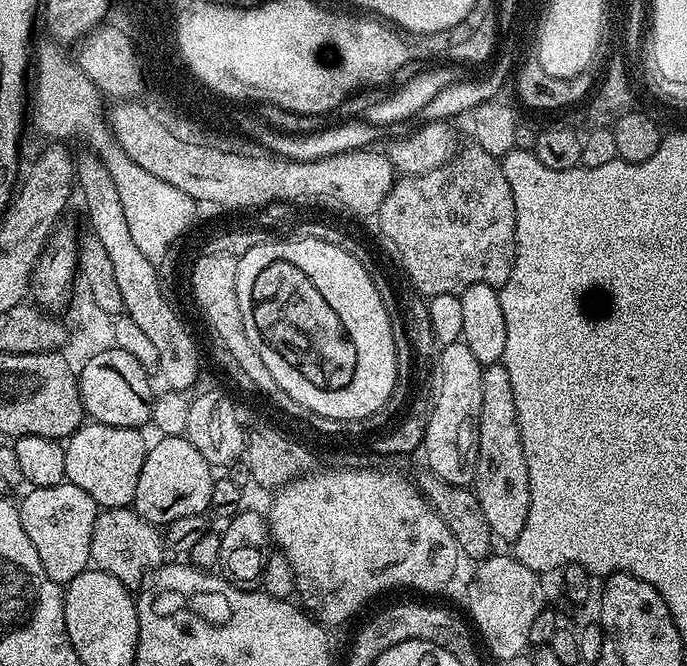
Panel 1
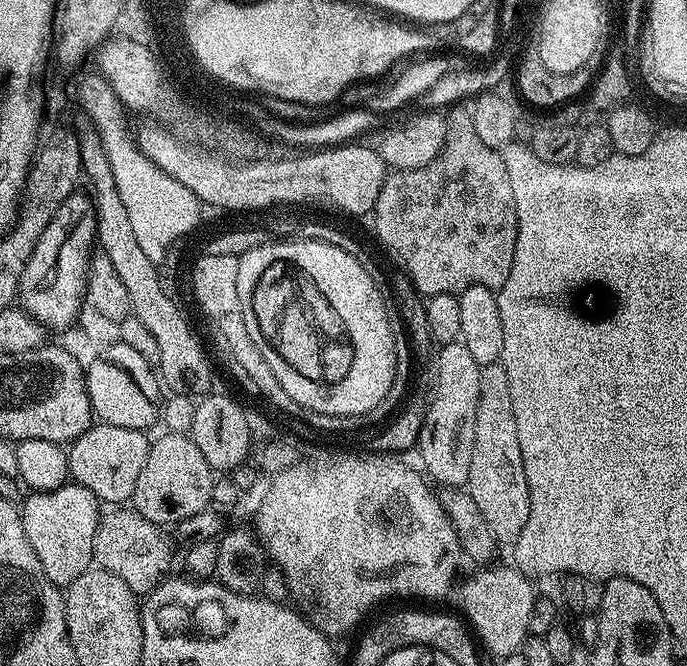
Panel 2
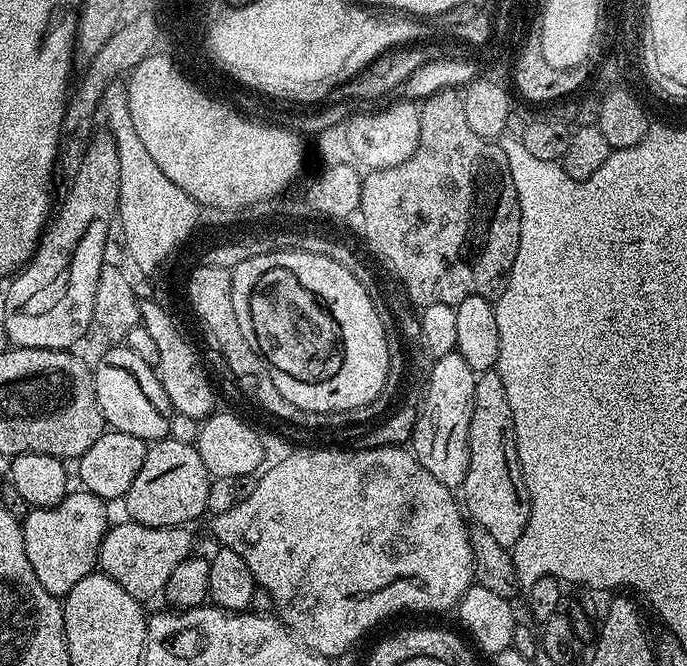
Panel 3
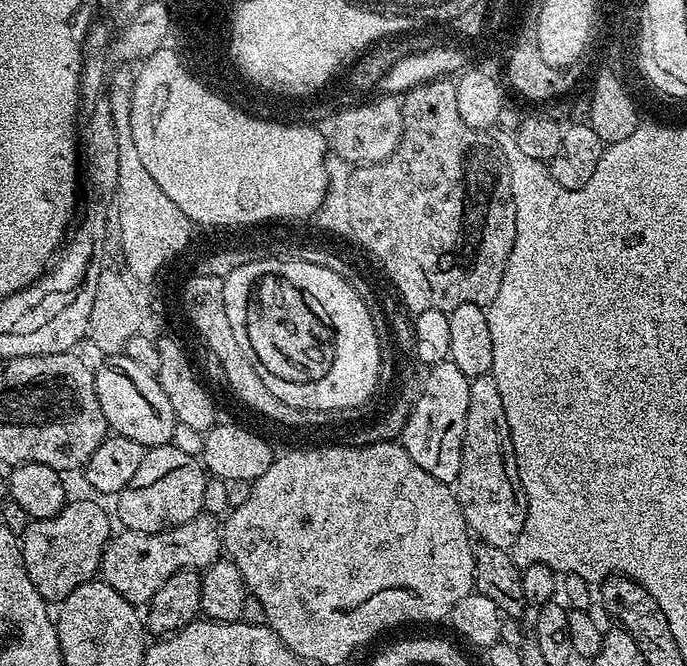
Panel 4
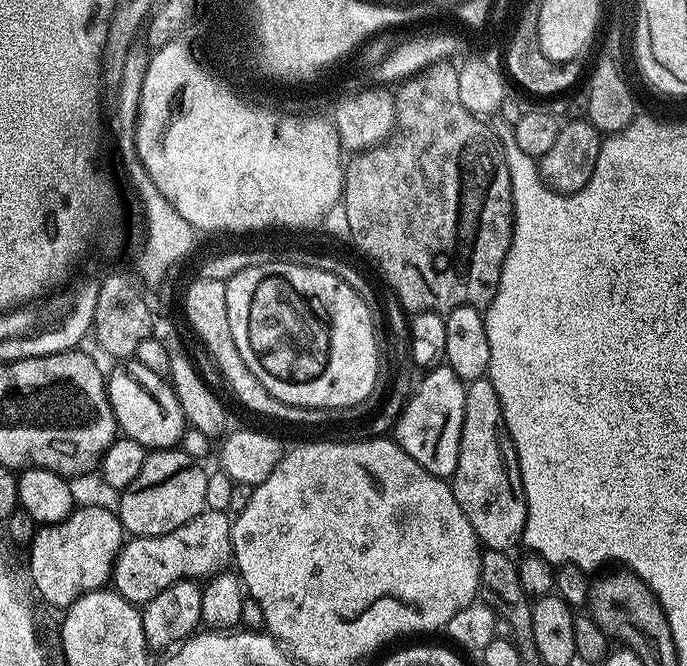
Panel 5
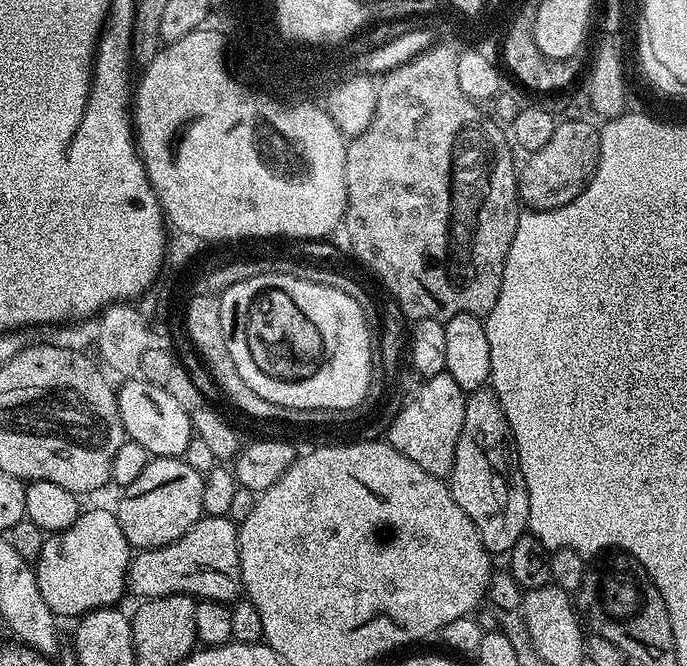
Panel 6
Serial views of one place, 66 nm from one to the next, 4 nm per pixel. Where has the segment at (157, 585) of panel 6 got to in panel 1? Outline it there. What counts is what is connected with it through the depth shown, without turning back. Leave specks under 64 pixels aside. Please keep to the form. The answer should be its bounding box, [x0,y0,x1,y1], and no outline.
[90,507,165,590]

